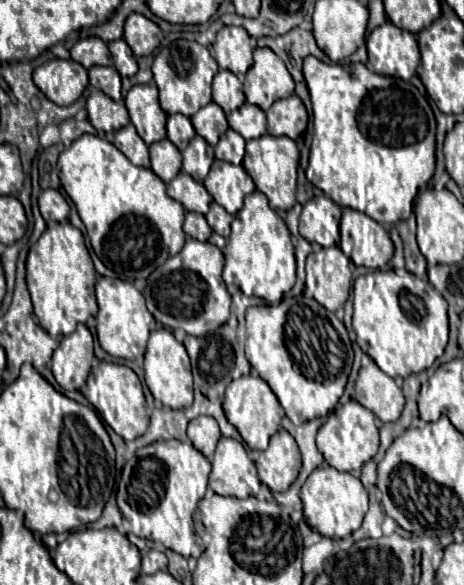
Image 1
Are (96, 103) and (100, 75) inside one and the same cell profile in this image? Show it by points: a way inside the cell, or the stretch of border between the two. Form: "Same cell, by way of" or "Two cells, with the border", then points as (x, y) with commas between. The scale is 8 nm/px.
Two cells, with the border (91, 89), (97, 89), (101, 92), (104, 92), (107, 96), (109, 96), (111, 100), (114, 100), (115, 102), (123, 102)

